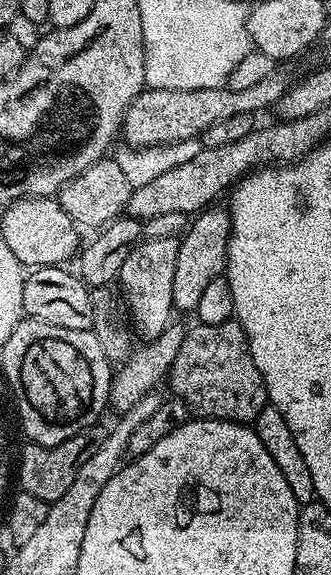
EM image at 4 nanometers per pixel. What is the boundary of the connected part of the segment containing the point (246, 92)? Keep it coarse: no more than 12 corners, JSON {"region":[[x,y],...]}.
{"region":[[281,65],[242,92],[144,89],[124,114],[129,147],[199,139],[275,107],[297,77]]}

